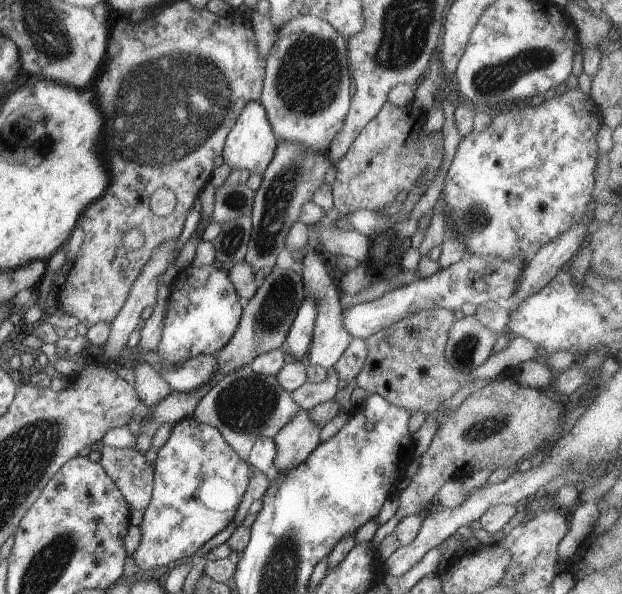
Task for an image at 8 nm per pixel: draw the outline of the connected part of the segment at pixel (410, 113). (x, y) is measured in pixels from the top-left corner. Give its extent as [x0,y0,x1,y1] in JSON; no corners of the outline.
[332,101,443,215]

